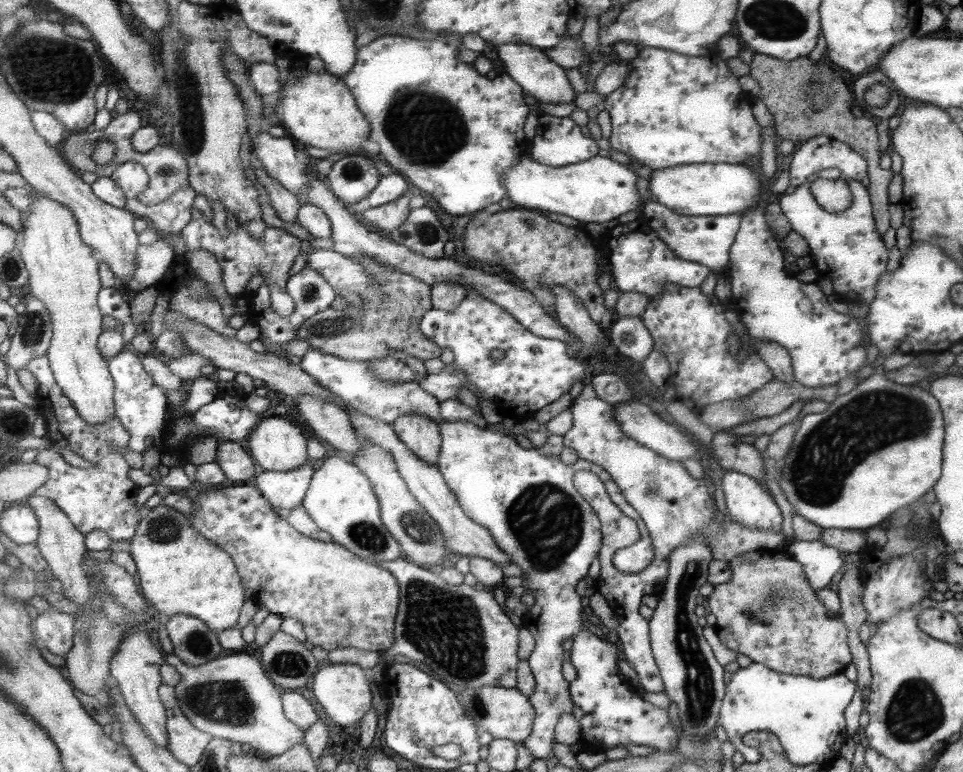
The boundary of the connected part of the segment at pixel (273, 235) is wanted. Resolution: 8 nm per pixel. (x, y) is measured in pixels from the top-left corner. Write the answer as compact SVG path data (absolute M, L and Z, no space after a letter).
M201 216L199 220L193 220L193 224L189 224L189 228L185 228L183 236L187 242L187 250L207 250L211 252L221 268L223 268L223 278L225 278L225 286L229 294L241 294L245 292L247 282L251 280L253 274L261 274L265 278L265 282L269 284L271 298L273 298L273 308L277 314L281 314L283 318L291 318L297 310L297 300L289 294L289 280L293 280L291 276L291 268L295 266L297 256L303 252L305 242L301 242L299 238L291 236L289 232L265 232L261 238L253 238L251 230L245 228L237 228L237 230L225 230L225 234L213 226L213 220L209 222L209 218Z

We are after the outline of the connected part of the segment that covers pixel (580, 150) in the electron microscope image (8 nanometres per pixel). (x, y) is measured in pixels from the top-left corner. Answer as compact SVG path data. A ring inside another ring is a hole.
M541 114L537 132L531 138L531 156L541 164L565 168L569 164L583 164L597 154L591 138L585 138L573 118L557 118Z

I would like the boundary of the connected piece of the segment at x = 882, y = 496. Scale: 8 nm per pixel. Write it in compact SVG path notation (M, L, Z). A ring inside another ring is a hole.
M877 354L875 370L851 392L835 398L827 410L803 416L793 434L791 448L779 464L777 486L797 516L821 526L839 530L863 530L879 524L889 514L915 502L941 478L945 418L935 396L923 392L917 384L903 386L887 380L881 368L883 354Z

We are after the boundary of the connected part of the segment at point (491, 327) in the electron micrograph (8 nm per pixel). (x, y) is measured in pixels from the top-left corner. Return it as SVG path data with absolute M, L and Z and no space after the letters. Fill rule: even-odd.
M471 290L467 300L457 310L441 310L441 308L429 310L425 314L425 318L421 320L421 330L441 350L449 348L455 354L453 364L443 366L443 370L439 374L431 374L431 376L427 376L425 380L419 382L429 394L439 398L441 402L457 400L461 390L471 390L475 396L479 396L483 400L491 400L501 414L533 416L537 410L545 408L545 406L557 402L559 398L563 398L565 394L569 394L569 390L573 388L575 382L583 382L581 378L583 378L585 368L581 364L577 364L567 354L569 344L537 336L535 332L525 328L525 324L521 324L517 320L517 316L513 316L507 308L503 308L495 300L489 300L485 294L481 294L481 290ZM495 352L505 352L505 360L493 364Z

